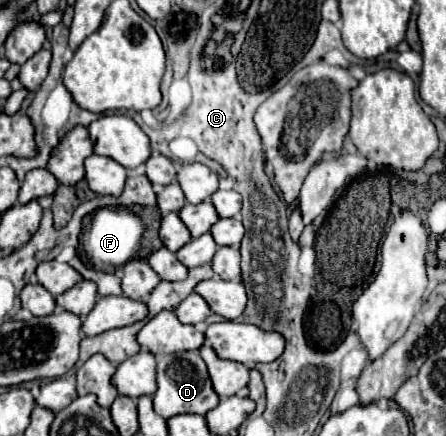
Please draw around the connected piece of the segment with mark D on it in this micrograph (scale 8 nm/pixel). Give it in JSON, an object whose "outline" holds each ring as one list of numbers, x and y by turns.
{"outline":[[183,351,183,353,173,353,173,355,159,355,157,357,157,383,159,389,153,395,155,397,155,411,169,419,181,413,197,413,205,415,213,407,217,407,219,397,213,391,207,365,203,363,199,351]]}

